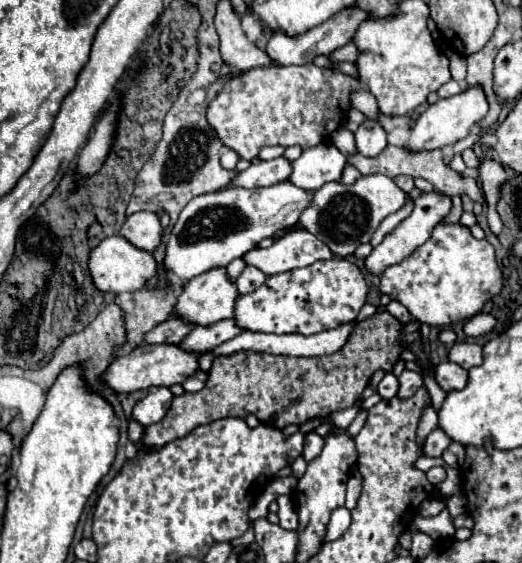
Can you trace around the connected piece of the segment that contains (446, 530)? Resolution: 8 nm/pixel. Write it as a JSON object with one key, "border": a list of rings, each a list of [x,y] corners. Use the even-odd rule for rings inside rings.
{"border":[[[447,509],[441,511],[439,515],[435,515],[435,517],[415,517],[413,523],[411,523],[411,529],[427,533],[435,541],[451,539],[455,535],[455,527],[453,527],[453,521],[451,521]]]}

